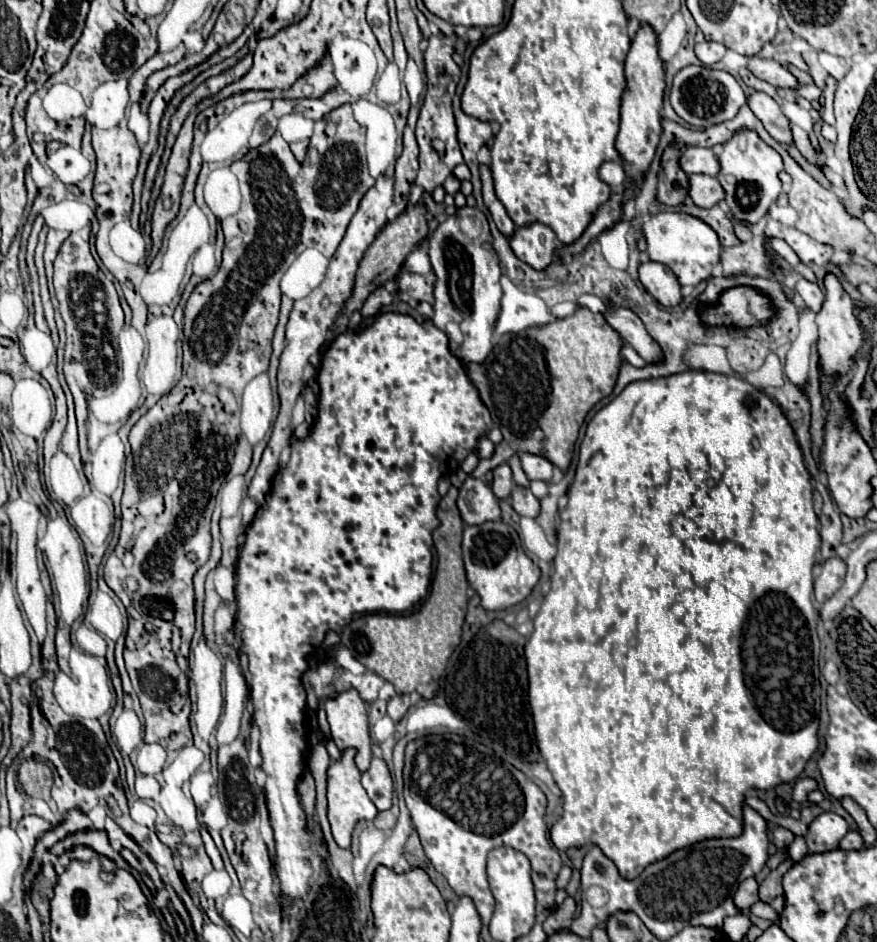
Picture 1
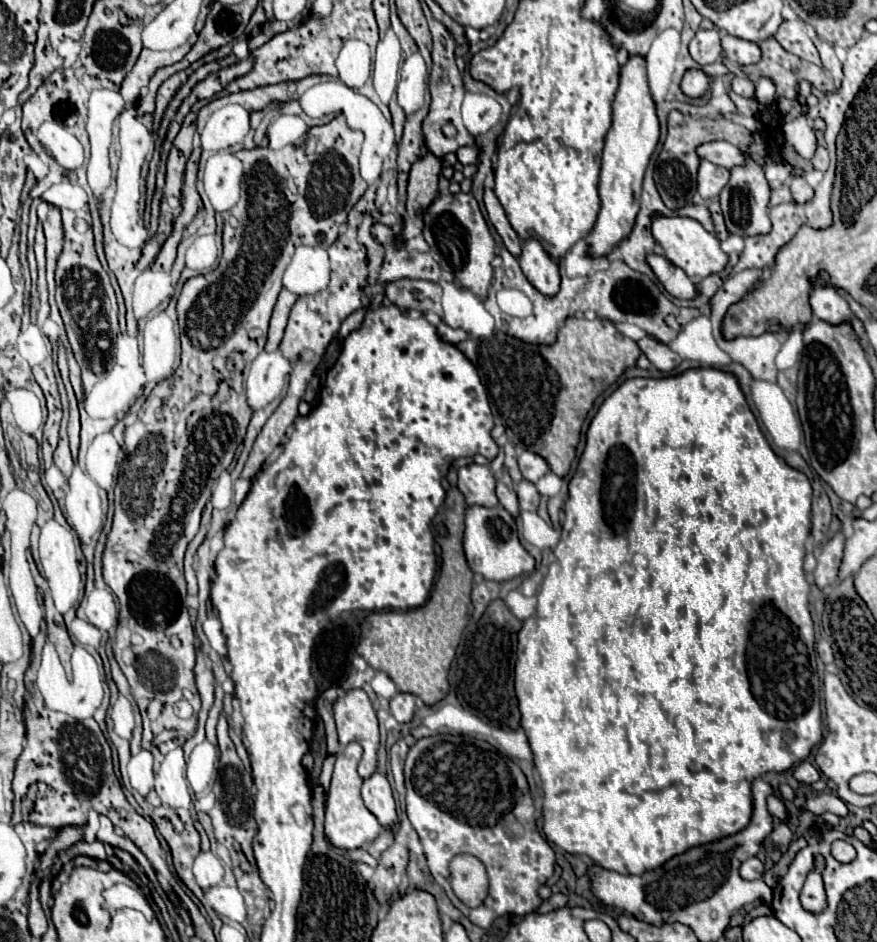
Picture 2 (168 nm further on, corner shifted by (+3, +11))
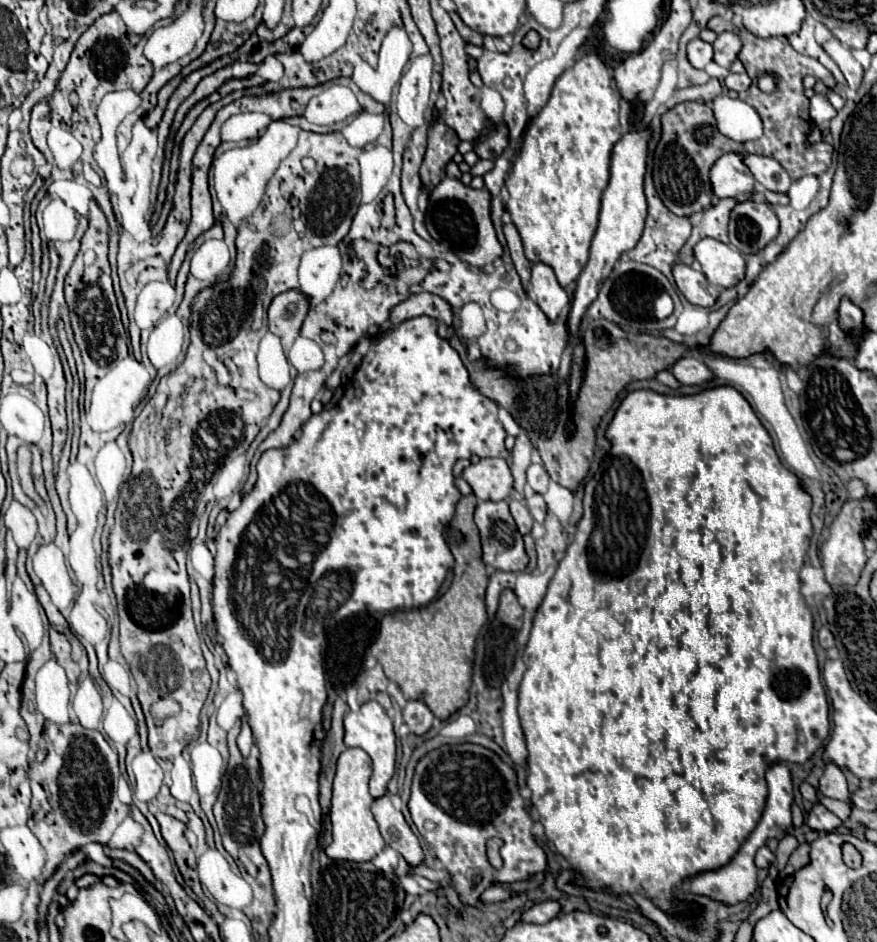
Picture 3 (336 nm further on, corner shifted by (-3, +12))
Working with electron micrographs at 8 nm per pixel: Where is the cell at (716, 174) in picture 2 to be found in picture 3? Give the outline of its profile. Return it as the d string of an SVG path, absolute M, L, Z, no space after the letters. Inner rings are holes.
M726 153L722 155L712 171L710 171L710 181L716 197L742 197L750 195L756 187L756 179L750 173L750 169L744 163L744 157L738 153Z

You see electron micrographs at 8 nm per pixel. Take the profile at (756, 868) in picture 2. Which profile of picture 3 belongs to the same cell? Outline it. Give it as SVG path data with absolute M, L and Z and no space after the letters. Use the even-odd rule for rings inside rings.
M764 845L764 847L760 847L758 853L756 853L756 867L758 867L758 869L768 869L774 859L776 859L774 853Z

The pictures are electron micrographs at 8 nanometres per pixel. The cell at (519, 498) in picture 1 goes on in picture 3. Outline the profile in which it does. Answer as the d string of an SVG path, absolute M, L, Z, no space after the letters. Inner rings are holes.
M530 495L526 497L526 507L530 511L530 515L536 519L536 523L544 523L544 517L546 517L546 503L540 495Z

